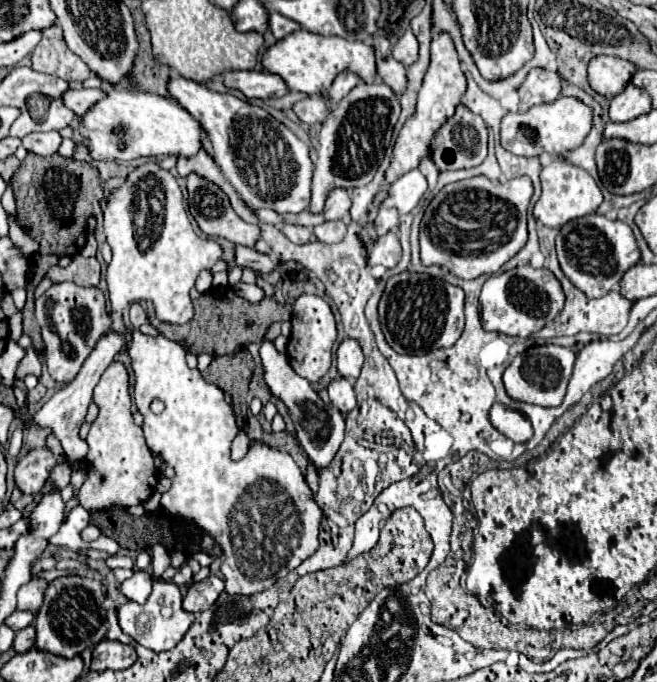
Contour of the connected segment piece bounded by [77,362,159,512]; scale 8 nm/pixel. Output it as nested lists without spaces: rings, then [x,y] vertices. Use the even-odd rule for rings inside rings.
[[[113,362],[101,376],[93,392],[93,402],[99,406],[99,416],[91,424],[91,430],[85,438],[89,444],[87,464],[91,472],[85,484],[79,488],[79,502],[85,510],[97,512],[109,506],[129,508],[141,504],[157,488],[159,474],[153,464],[151,452],[145,444],[143,430],[133,422],[131,414],[131,396],[129,396],[129,372],[121,362]]]

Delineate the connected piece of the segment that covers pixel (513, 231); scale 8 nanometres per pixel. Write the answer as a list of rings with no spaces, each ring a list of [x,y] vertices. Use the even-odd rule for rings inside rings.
[[[475,176],[445,186],[431,200],[421,222],[421,262],[425,266],[445,266],[463,280],[499,272],[527,242],[527,206],[531,196],[533,184],[527,176],[505,184]]]

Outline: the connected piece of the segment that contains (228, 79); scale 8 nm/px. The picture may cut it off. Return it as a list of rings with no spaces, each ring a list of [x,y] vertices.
[[[239,70],[239,72],[225,72],[225,86],[241,90],[247,98],[281,98],[289,92],[283,78],[271,72],[257,72],[257,70]]]

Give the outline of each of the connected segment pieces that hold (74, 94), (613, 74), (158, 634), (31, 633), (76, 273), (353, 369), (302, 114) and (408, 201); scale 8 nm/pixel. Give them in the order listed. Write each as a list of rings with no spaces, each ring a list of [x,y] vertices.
[[[69,88],[67,94],[63,94],[63,100],[67,102],[67,106],[77,114],[83,116],[89,112],[91,106],[95,106],[95,102],[99,102],[101,98],[105,98],[105,90],[85,90],[85,88]]]
[[[595,56],[589,62],[589,84],[597,94],[617,96],[635,74],[635,64],[617,56]]]
[[[155,580],[153,592],[145,604],[127,602],[117,610],[117,616],[119,616],[119,626],[125,634],[129,634],[135,642],[139,642],[141,646],[155,650],[155,652],[175,648],[177,642],[185,636],[185,632],[189,630],[189,626],[195,620],[195,616],[191,612],[185,612],[181,608],[179,588],[173,582],[163,582],[163,580]]]
[[[27,626],[27,628],[19,630],[15,636],[15,642],[13,642],[13,648],[17,652],[27,652],[33,646],[35,646],[35,626]]]
[[[79,254],[69,266],[55,264],[53,268],[49,268],[45,278],[53,282],[71,280],[81,286],[97,286],[101,279],[101,265],[97,262],[97,258],[83,258]]]
[[[345,338],[337,348],[337,370],[339,376],[355,380],[361,372],[363,350],[355,338]]]
[[[307,96],[293,106],[297,118],[305,124],[317,124],[325,120],[325,100],[323,96]]]
[[[411,170],[389,186],[389,196],[383,200],[383,206],[397,208],[399,214],[407,214],[419,204],[425,192],[427,192],[425,176],[419,170]]]

